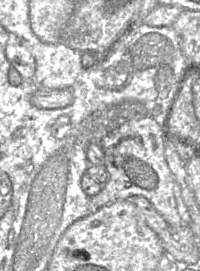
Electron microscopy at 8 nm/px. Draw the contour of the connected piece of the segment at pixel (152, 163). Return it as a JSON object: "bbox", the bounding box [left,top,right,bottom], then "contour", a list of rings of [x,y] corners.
{"bbox":[90,115,184,227],"contour":[[[146,115],[122,122],[101,140],[99,145],[104,152],[104,167],[108,172],[108,180],[98,194],[90,197],[92,213],[115,201],[142,196],[171,227],[182,227],[184,223],[178,213],[173,193],[174,177],[164,156],[164,139],[165,132],[158,117]]]}

